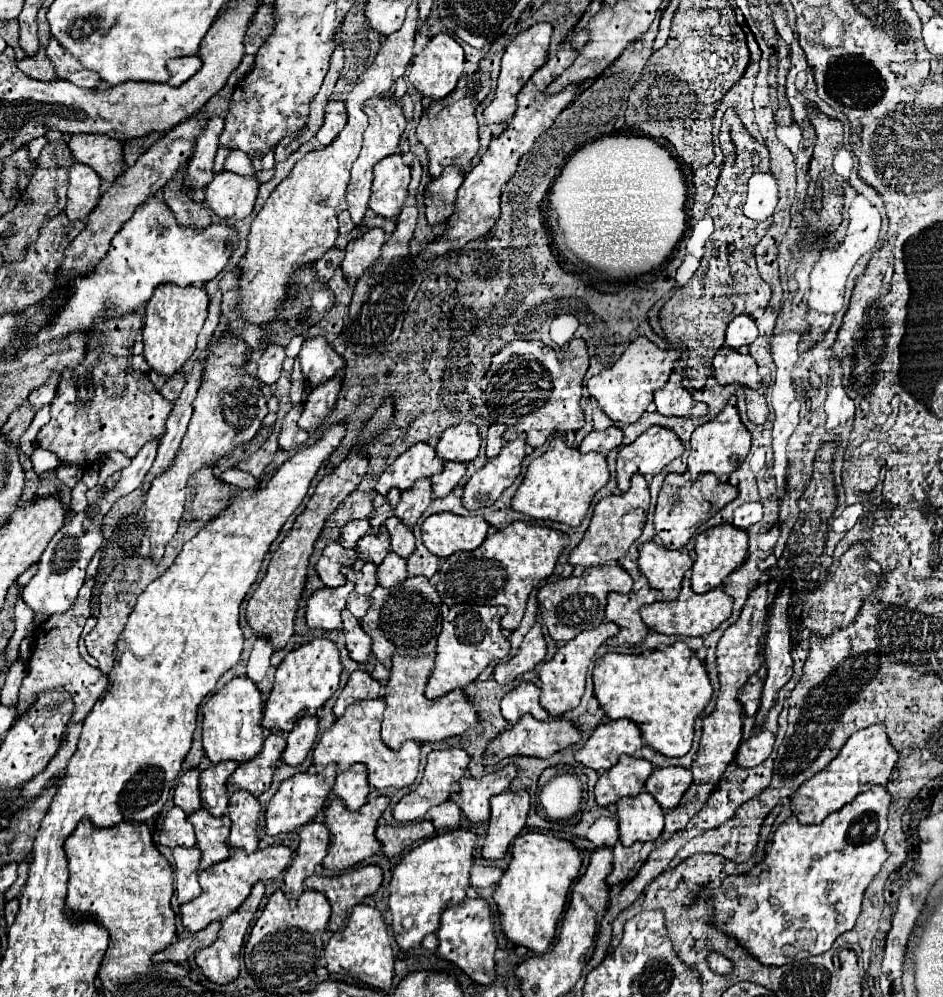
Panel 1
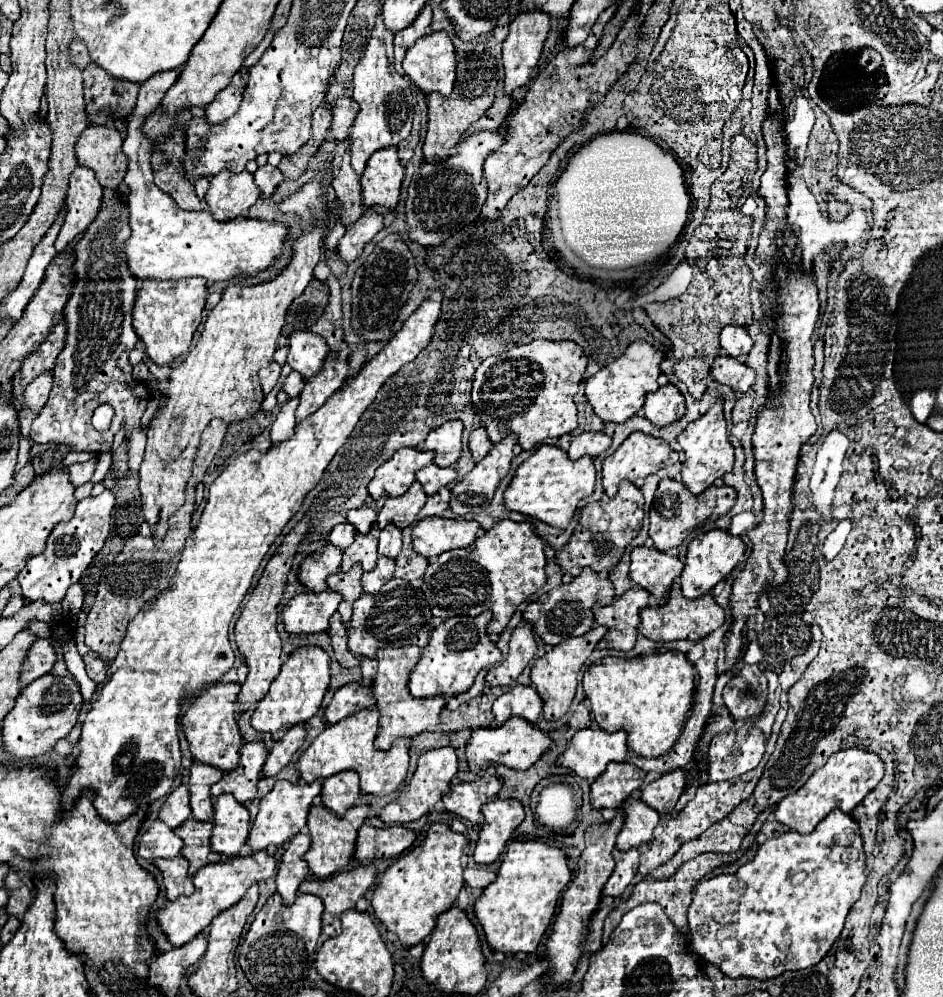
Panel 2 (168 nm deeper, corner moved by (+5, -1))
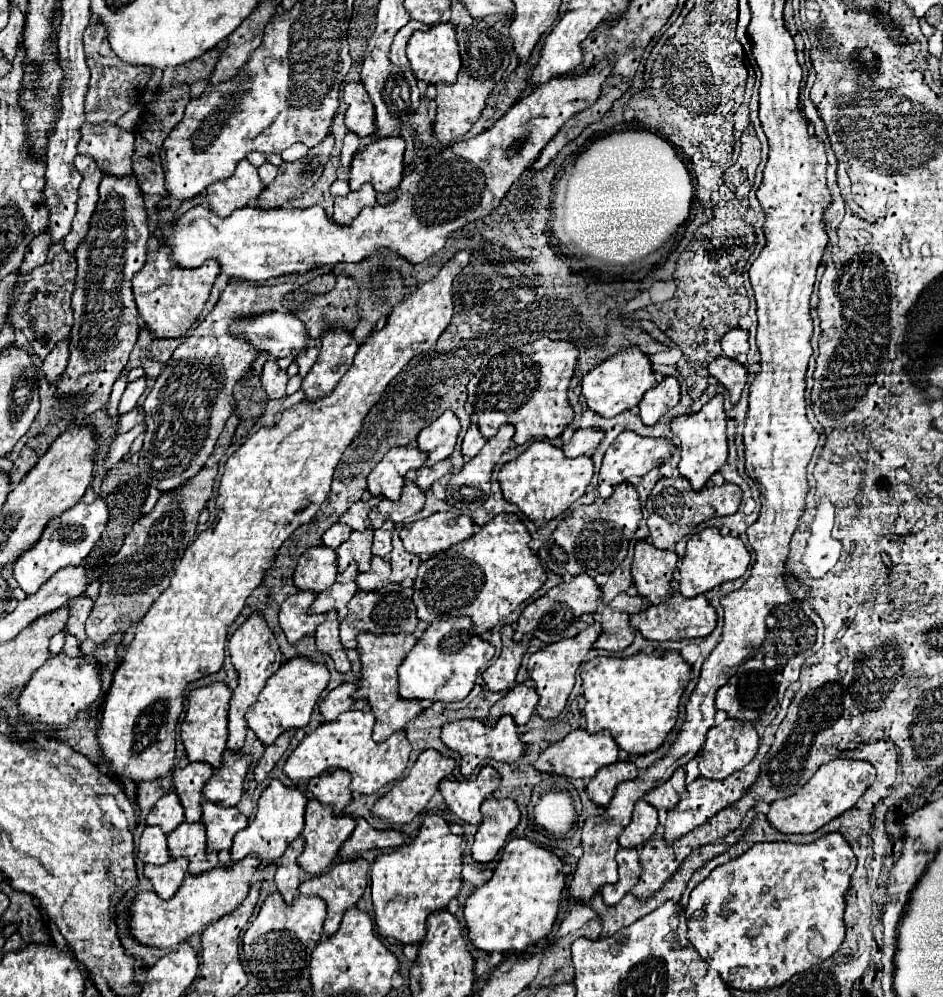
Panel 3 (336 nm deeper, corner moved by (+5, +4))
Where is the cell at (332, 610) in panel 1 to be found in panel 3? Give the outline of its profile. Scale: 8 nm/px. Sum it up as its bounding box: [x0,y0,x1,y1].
[280,590,326,642]

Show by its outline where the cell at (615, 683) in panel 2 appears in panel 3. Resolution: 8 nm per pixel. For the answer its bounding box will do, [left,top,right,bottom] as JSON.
[584,652,690,754]

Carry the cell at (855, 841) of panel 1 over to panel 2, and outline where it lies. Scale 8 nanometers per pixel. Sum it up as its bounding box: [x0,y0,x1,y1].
[688,809,866,981]

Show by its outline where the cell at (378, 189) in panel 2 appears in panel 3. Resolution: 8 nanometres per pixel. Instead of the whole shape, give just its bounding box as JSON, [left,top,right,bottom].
[350,136,404,192]

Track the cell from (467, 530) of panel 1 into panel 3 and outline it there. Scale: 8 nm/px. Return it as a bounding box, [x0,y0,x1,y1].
[400,512,474,554]

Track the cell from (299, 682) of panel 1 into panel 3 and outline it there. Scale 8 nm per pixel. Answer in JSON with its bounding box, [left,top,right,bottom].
[246,656,330,746]

